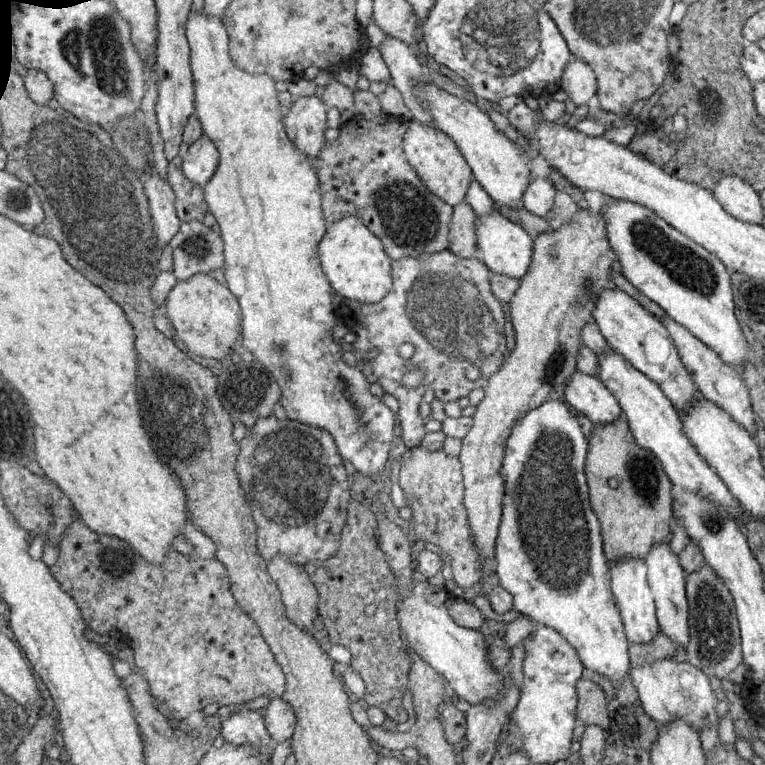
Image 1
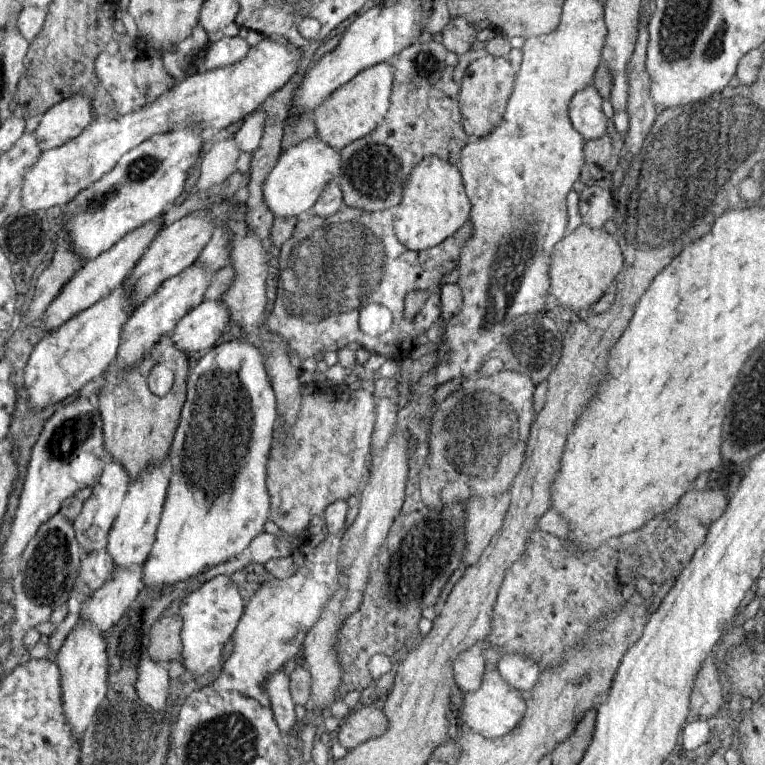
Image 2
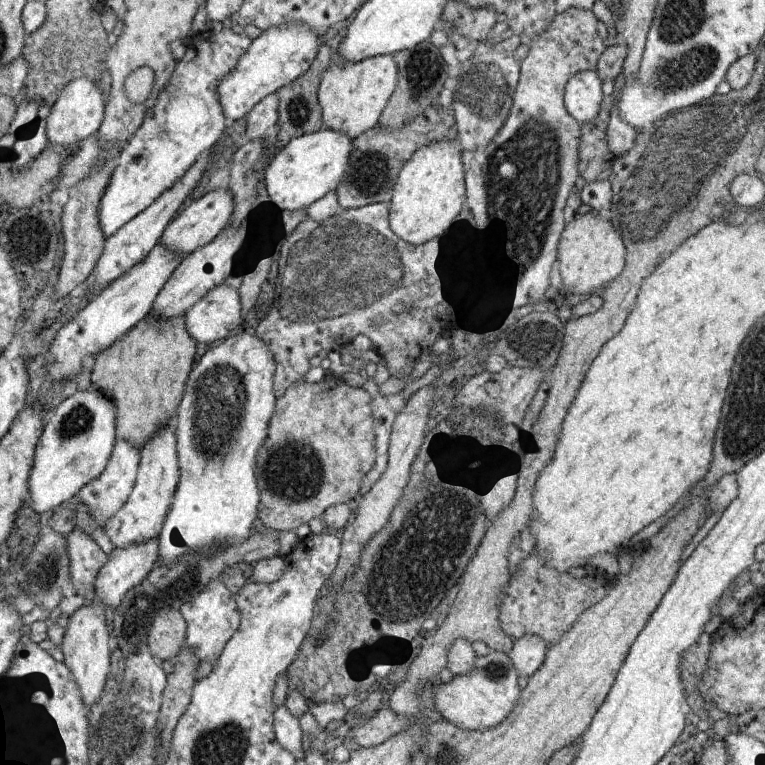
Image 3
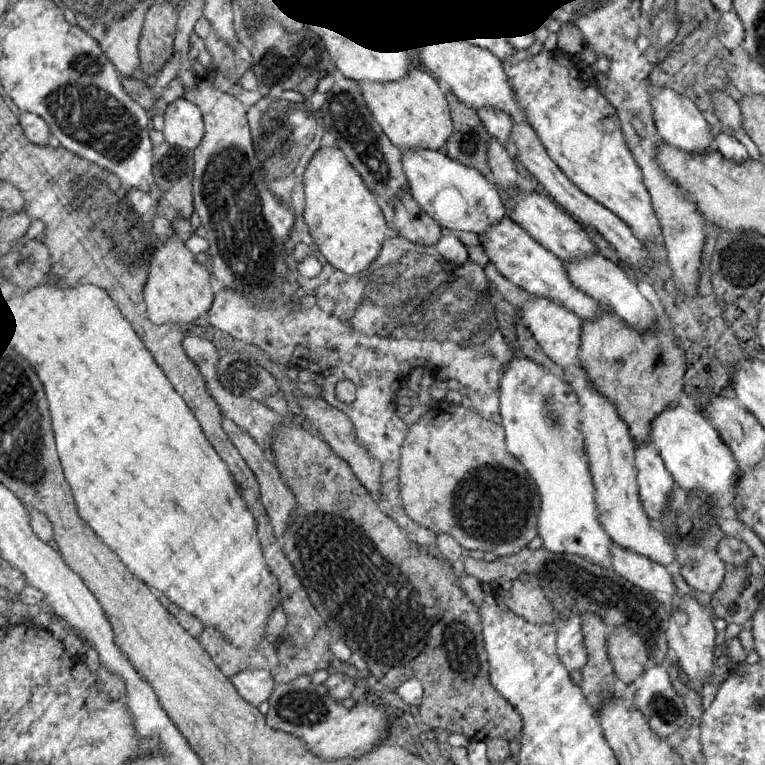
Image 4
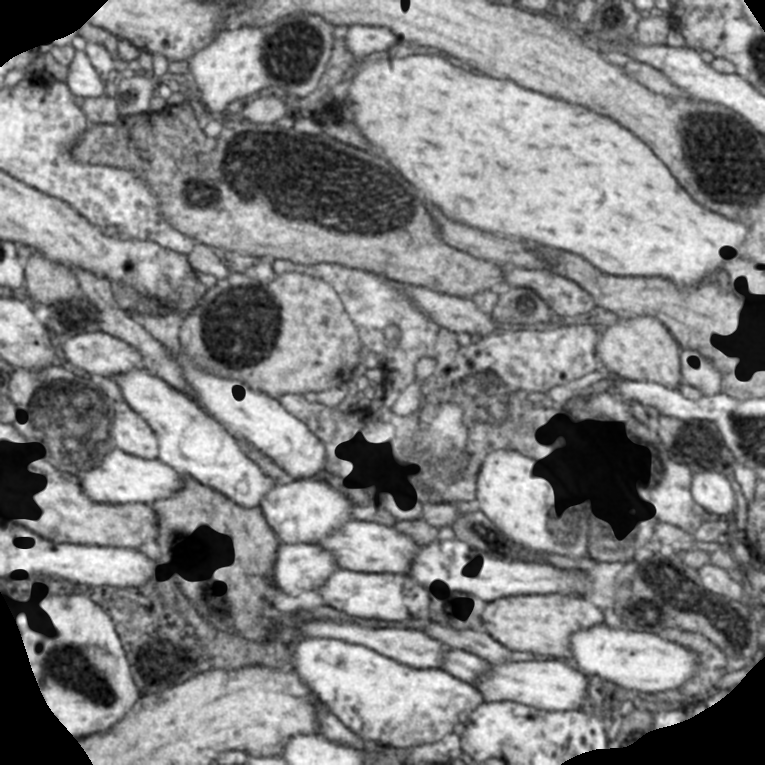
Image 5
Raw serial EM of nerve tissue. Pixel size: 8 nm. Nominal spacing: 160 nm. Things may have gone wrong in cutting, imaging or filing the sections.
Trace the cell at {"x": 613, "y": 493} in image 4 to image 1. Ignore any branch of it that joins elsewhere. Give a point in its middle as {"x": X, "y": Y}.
{"x": 629, "y": 579}

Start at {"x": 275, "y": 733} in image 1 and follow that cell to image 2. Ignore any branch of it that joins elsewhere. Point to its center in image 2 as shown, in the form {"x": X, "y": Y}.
{"x": 468, "y": 670}

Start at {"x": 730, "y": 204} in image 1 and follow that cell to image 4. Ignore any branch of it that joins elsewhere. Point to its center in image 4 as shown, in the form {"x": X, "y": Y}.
{"x": 677, "y": 119}

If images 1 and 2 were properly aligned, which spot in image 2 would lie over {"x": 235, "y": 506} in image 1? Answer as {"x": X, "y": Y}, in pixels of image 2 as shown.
{"x": 534, "y": 468}

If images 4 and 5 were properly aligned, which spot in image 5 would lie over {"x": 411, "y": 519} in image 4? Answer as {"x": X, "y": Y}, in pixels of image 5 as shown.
{"x": 305, "y": 268}

